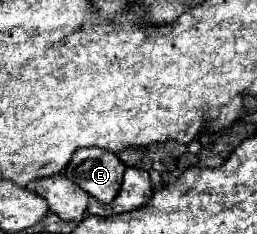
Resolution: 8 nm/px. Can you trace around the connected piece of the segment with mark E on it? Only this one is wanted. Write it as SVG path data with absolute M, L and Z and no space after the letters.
M79 148L63 174L89 196L109 204L123 184L125 168L119 156L103 148Z

